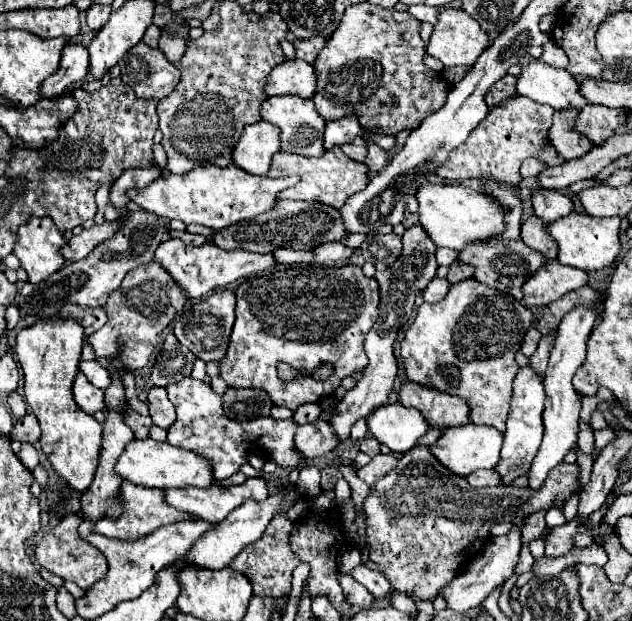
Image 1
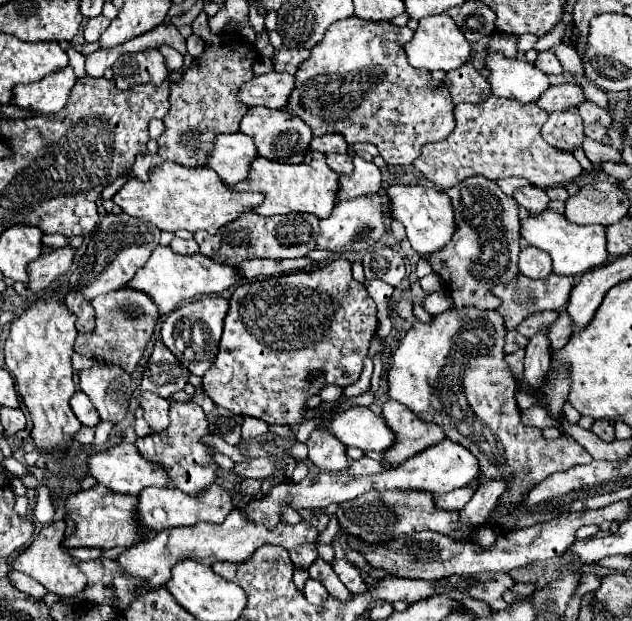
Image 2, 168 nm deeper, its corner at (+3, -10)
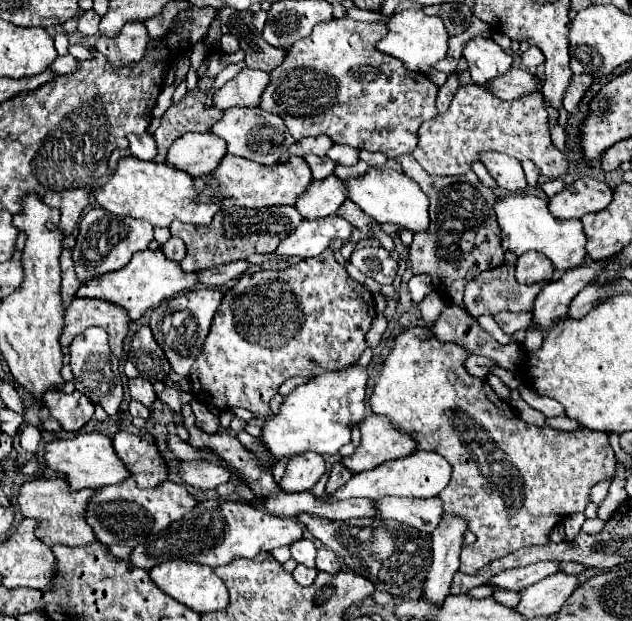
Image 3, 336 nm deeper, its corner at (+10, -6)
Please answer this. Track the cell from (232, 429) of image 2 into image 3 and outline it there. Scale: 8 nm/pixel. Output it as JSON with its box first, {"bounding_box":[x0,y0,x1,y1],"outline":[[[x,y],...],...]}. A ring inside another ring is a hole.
{"bounding_box":[192,400,220,434],"outline":[[[192,400],[192,410],[194,410],[194,416],[196,416],[196,426],[206,432],[206,434],[216,434],[220,430],[220,420],[216,414],[212,414],[208,410],[206,404],[198,402],[198,400]]]}

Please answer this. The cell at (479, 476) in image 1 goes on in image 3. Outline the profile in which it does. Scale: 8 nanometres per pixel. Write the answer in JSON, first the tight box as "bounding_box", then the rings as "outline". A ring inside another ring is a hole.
{"bounding_box":[378,498,442,532],"outline":[[[380,498],[378,518],[398,520],[420,532],[432,532],[442,518],[442,502],[434,498]]]}

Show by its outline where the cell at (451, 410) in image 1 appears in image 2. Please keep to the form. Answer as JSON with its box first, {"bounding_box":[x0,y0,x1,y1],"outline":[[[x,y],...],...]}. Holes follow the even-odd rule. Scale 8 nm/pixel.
{"bounding_box":[381,402,445,466],"outline":[[[385,402],[381,412],[385,424],[395,432],[395,442],[383,452],[385,466],[405,462],[413,454],[445,440],[445,432],[439,426],[423,424],[411,410],[405,410],[399,402]]]}

